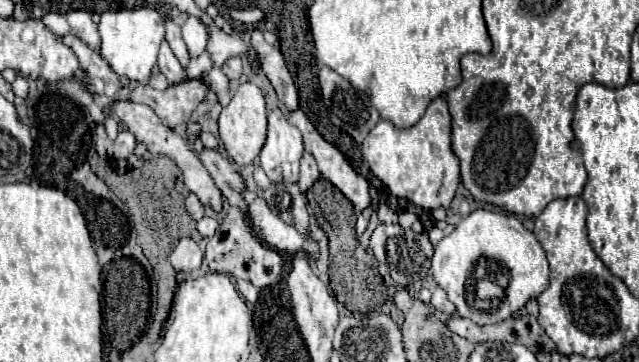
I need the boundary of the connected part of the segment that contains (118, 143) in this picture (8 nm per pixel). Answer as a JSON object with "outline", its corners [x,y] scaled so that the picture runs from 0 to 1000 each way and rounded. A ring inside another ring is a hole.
{"outline":[[[191,359],[185,370],[185,381],[178,387],[178,436],[203,436],[210,425],[210,409],[213,409],[213,381],[210,370],[203,370],[200,359]]]}

